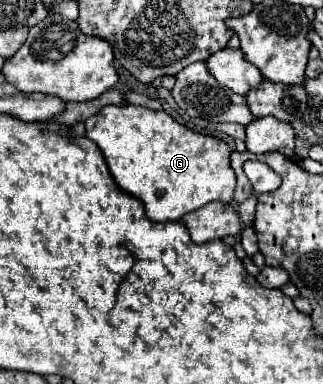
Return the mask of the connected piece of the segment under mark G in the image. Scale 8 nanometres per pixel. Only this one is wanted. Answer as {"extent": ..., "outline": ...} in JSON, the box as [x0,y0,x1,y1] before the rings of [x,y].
{"extent":[86,105,236,221],"outline":[[[110,105],[86,121],[86,137],[100,147],[110,167],[110,173],[114,181],[120,185],[120,189],[138,197],[146,207],[146,215],[152,221],[180,221],[186,213],[200,209],[206,203],[230,203],[234,197],[236,177],[230,167],[228,143],[212,135],[200,135],[186,129],[184,125],[176,123],[166,111],[152,111],[138,105]]]}

